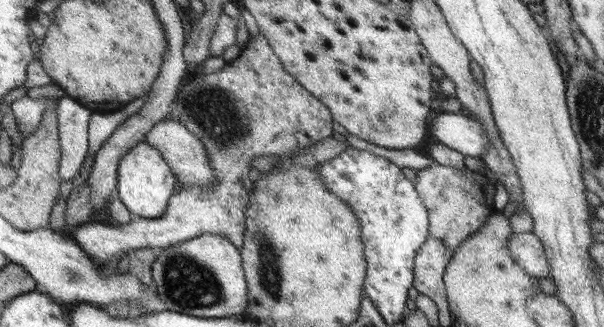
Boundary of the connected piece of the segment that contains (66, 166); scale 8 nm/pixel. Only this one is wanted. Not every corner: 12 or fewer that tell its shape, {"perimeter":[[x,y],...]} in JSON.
{"perimeter":[[58,100],[60,176],[78,176],[87,155],[92,112]]}

